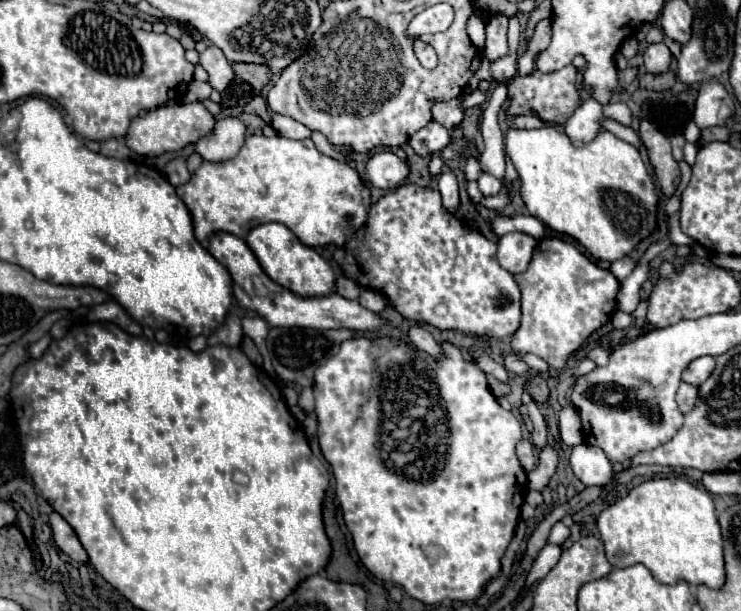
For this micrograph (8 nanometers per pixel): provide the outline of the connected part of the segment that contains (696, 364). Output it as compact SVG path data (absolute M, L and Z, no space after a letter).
M701 356L701 358L695 358L687 370L683 372L683 382L689 382L689 384L703 384L711 372L715 370L715 356Z

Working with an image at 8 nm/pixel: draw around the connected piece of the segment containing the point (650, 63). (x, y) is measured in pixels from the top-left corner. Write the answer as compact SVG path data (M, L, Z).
M649 44L645 50L645 70L651 74L663 74L669 70L671 52L665 44Z

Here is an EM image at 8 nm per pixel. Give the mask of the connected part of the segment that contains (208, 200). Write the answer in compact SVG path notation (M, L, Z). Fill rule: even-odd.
M263 134L247 136L243 148L233 160L221 164L203 162L187 184L177 186L177 196L185 202L193 218L193 230L199 242L205 242L213 232L229 232L235 236L243 236L259 224L279 222L285 224L293 234L297 234L297 238L305 246L335 244L337 248L341 248L367 222L367 214L371 208L369 188L363 184L359 172L353 170L347 162L321 154L311 142L311 138L289 140L277 134L271 138Z

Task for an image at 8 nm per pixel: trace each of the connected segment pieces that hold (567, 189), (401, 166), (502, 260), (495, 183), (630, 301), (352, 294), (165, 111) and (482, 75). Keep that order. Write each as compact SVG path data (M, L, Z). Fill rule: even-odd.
M545 124L539 130L507 130L505 150L519 172L521 194L529 212L543 220L551 230L573 236L597 260L615 262L629 256L639 242L647 240L659 228L659 192L641 160L641 154L609 130L601 130L595 140L583 148L575 148L569 138L551 124Z
M383 150L369 158L367 166L367 180L381 188L381 190L393 190L405 182L405 178L411 172L409 160L401 160L397 154Z
M519 232L505 234L498 242L497 260L501 267L511 274L525 272L529 268L535 246L537 242L531 236Z
M481 174L477 182L479 182L479 190L481 190L485 196L497 194L499 188L501 188L501 180L497 180L497 178L491 176L491 174Z
M645 258L635 266L635 270L627 276L627 280L621 284L619 288L619 294L617 294L617 310L623 310L623 312L635 312L637 304L639 304L639 288L641 284L647 280L647 274L649 274L649 268L647 268L647 262L651 258Z
M339 274L339 276L335 278L335 290L337 290L343 298L355 300L355 298L359 296L359 290L361 290L361 288L359 288L351 278L347 278L347 276Z
M203 102L177 104L177 106L159 106L155 110L149 110L143 116L137 116L131 122L125 140L127 140L127 146L133 152L141 154L141 156L161 156L165 152L181 150L187 144L195 144L199 138L207 136L213 128L215 128L215 118L203 106Z
M481 52L479 56L473 58L471 62L471 78L469 78L469 84L465 88L465 92L475 92L479 88L479 82L481 80L491 80L491 62L485 58L485 54Z

